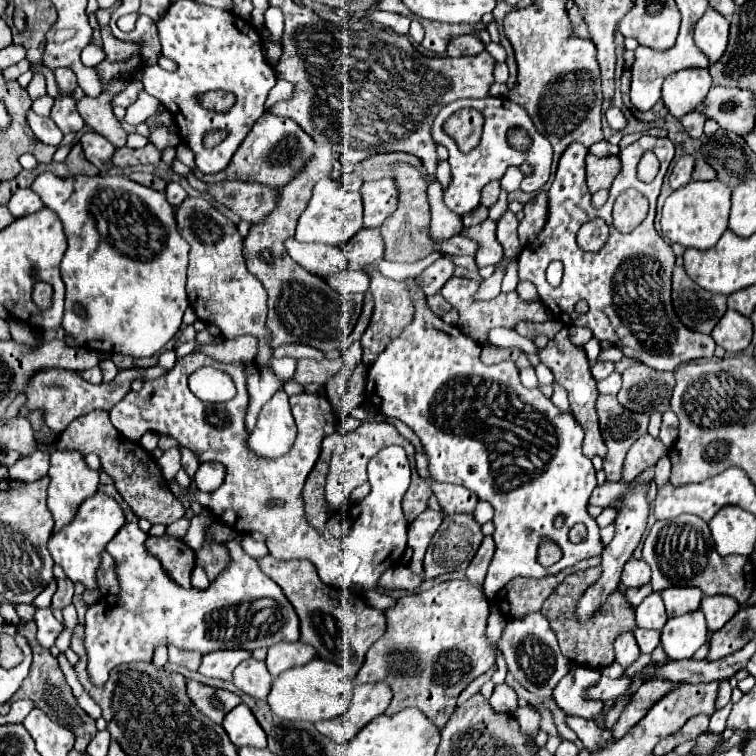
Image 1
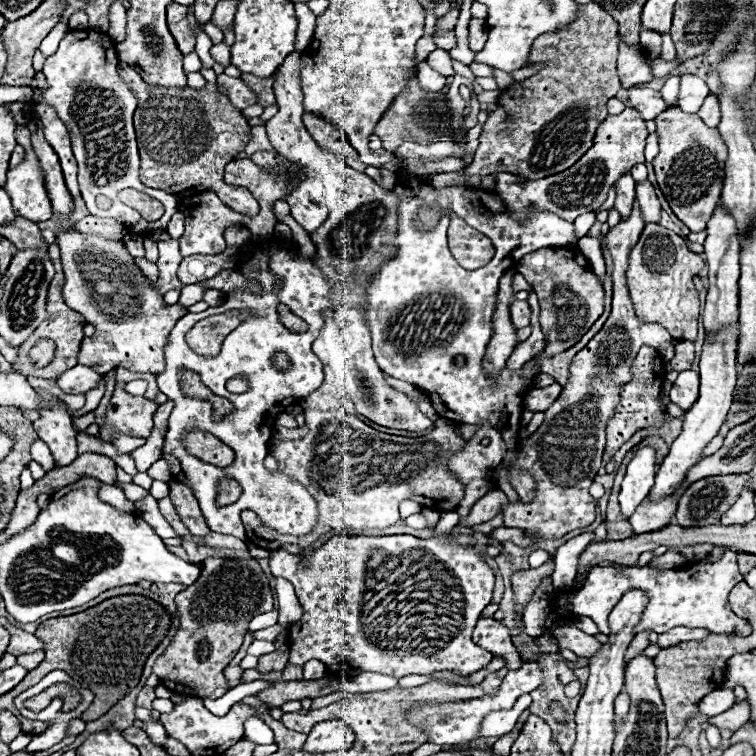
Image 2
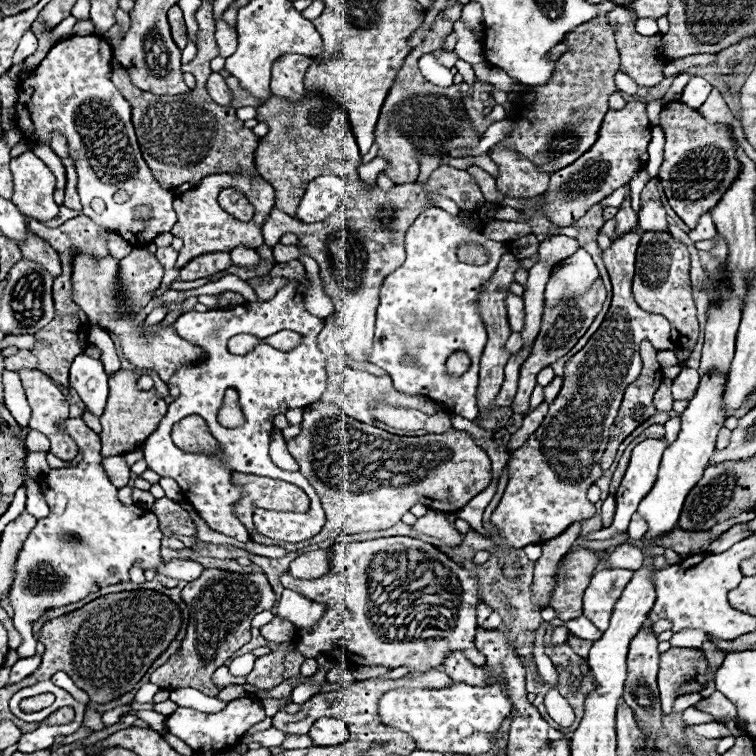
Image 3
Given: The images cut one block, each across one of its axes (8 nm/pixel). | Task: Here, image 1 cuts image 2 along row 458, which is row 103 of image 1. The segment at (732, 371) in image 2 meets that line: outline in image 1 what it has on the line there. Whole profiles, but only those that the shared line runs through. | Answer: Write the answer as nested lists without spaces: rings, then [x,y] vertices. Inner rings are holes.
[[[686,68],[670,74],[662,86],[662,102],[674,118],[692,112],[710,90],[710,74],[706,68]]]

